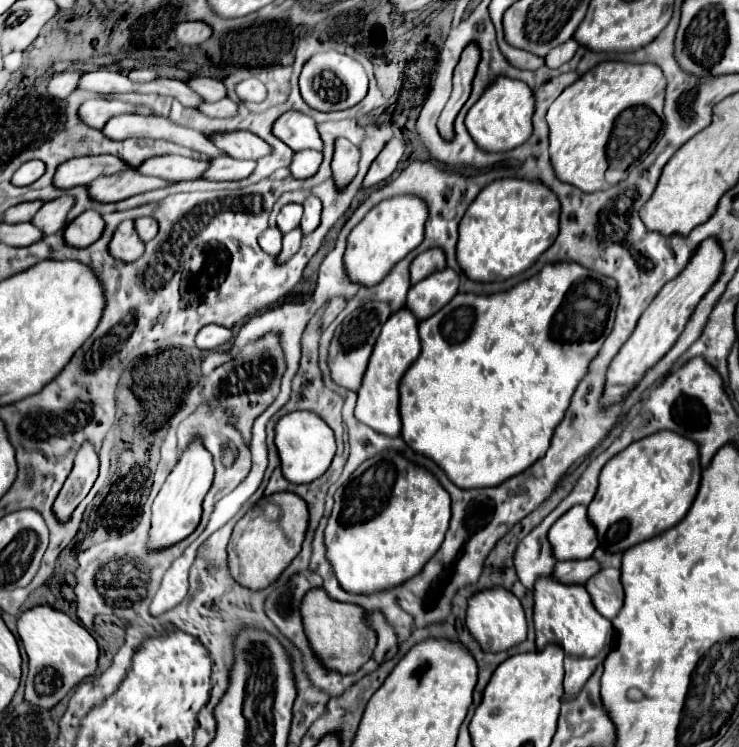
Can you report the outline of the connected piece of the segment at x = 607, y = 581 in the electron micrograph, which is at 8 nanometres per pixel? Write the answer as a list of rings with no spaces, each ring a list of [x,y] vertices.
[[[602,569],[594,579],[588,579],[586,589],[590,591],[590,599],[600,615],[606,619],[614,619],[618,615],[624,599],[618,569]]]

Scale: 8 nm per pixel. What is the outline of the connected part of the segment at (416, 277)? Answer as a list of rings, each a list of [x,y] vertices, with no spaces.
[[[428,249],[428,251],[420,253],[410,265],[410,285],[416,285],[418,281],[426,279],[428,275],[432,275],[436,271],[442,271],[444,267],[446,267],[444,251]]]

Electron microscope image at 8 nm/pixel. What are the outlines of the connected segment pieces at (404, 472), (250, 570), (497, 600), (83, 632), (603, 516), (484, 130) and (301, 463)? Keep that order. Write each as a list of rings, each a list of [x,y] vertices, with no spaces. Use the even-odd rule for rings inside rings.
[[[384,451],[368,461],[364,461],[348,479],[346,485],[342,485],[336,493],[334,493],[334,509],[332,509],[332,515],[328,519],[328,525],[326,525],[326,531],[324,531],[324,545],[326,545],[326,559],[332,567],[332,573],[334,577],[338,579],[340,587],[352,595],[374,595],[374,591],[386,591],[386,589],[392,589],[400,583],[406,583],[408,579],[412,579],[412,575],[420,573],[424,569],[424,563],[428,563],[428,559],[432,559],[432,555],[440,549],[442,541],[444,541],[444,533],[448,529],[448,521],[450,521],[450,497],[448,493],[440,487],[440,483],[424,469],[418,469],[414,467],[412,463],[408,463],[402,455],[394,453],[394,451]]]
[[[274,493],[268,497],[262,497],[234,527],[230,543],[228,543],[228,571],[232,571],[232,579],[236,579],[236,583],[240,583],[242,587],[248,587],[252,591],[260,591],[268,585],[272,585],[282,571],[292,563],[292,559],[300,553],[302,541],[304,541],[304,533],[308,527],[308,509],[306,503],[294,495],[294,493]]]
[[[494,587],[470,597],[466,627],[486,653],[502,653],[526,641],[526,617],[522,603],[502,587]]]
[[[48,605],[28,609],[18,619],[18,635],[28,655],[28,677],[24,699],[30,705],[52,709],[70,693],[70,689],[74,689],[80,681],[92,677],[96,671],[98,661],[96,639],[88,633],[84,625],[76,623],[62,611],[56,611]]]
[[[660,431],[632,443],[604,465],[598,491],[588,505],[588,519],[608,553],[624,553],[678,525],[688,513],[698,485],[700,463],[696,443],[672,431]]]
[[[498,77],[484,95],[472,105],[465,118],[465,125],[475,143],[488,153],[512,151],[532,135],[534,95],[524,81]]]
[[[294,411],[278,421],[276,447],[282,463],[282,475],[296,485],[320,479],[320,475],[324,475],[324,471],[330,467],[332,457],[336,453],[336,441],[332,429],[318,415],[312,415],[308,411]]]

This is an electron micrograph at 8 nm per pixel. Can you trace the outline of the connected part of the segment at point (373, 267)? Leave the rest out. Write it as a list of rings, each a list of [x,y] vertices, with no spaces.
[[[412,195],[392,197],[378,203],[348,235],[348,247],[344,253],[344,269],[348,279],[360,287],[374,287],[380,283],[400,259],[422,243],[426,217],[426,203]]]

